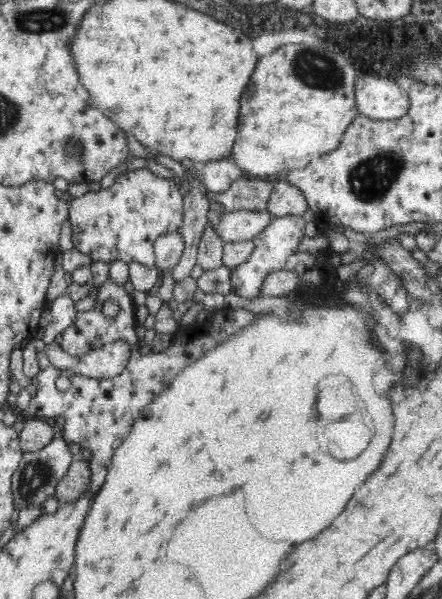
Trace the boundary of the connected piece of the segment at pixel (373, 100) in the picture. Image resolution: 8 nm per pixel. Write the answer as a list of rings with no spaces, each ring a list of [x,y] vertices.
[[[371,75],[357,79],[354,99],[358,114],[370,120],[392,121],[402,117],[408,109],[406,85],[395,79]]]

